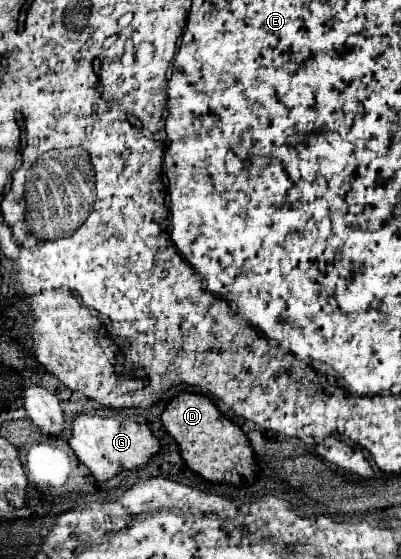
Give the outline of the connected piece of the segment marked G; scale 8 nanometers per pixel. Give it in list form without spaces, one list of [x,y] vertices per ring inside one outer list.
[[[78,415],[72,425],[72,437],[68,443],[76,451],[76,457],[90,469],[92,477],[100,483],[112,479],[122,471],[148,465],[160,453],[160,441],[148,429],[148,425],[130,419],[120,421],[98,415]]]

